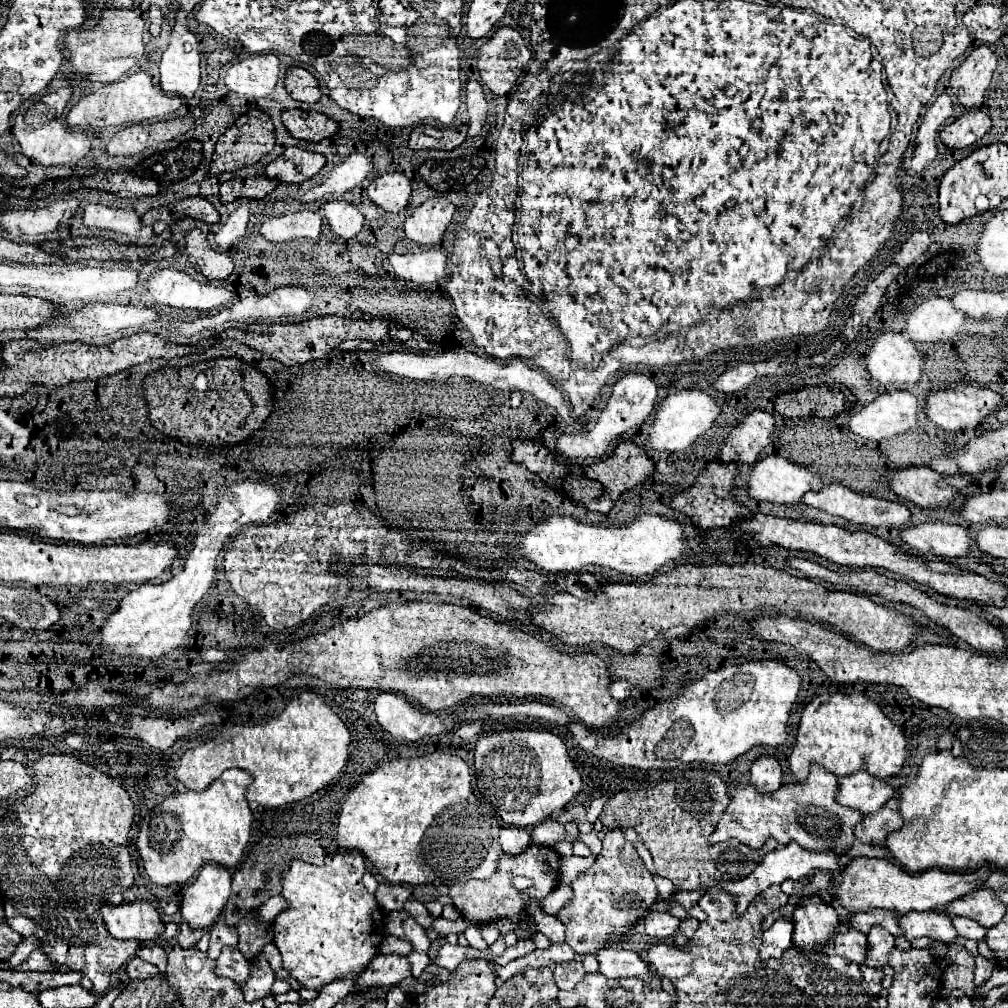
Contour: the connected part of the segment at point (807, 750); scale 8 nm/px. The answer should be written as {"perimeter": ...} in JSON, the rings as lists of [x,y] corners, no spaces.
{"perimeter":[[[861,692],[855,694],[823,694],[805,706],[801,714],[801,726],[797,744],[793,748],[791,772],[797,782],[807,778],[811,762],[827,768],[835,776],[845,776],[857,768],[865,768],[871,776],[889,778],[901,772],[905,764],[907,748],[903,730],[889,720],[881,708],[865,698]]]}

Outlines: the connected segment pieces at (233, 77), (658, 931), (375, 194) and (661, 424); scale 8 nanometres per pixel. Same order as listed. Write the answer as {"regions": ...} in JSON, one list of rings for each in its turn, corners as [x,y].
{"regions":[[[[253,54],[227,70],[225,84],[231,92],[259,100],[271,94],[277,78],[279,58],[275,54]]],[[[649,912],[643,920],[643,930],[651,938],[669,938],[677,932],[679,928],[679,918],[675,918],[669,912]]],[[[399,172],[381,174],[367,184],[367,196],[385,212],[399,212],[409,202],[411,182]]],[[[681,390],[681,392],[669,394],[667,398],[661,400],[657,414],[655,414],[655,422],[647,430],[651,448],[653,450],[669,450],[669,452],[683,450],[689,444],[693,444],[703,432],[713,428],[713,422],[717,420],[719,414],[721,414],[721,410],[719,410],[717,402],[701,390]]]]}

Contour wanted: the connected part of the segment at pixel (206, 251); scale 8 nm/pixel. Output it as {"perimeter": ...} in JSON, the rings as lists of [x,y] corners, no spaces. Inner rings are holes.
{"perimeter":[[[193,228],[185,234],[185,248],[187,248],[191,264],[207,280],[225,280],[233,272],[233,260],[229,258],[229,254],[215,252],[207,244],[207,240],[199,228]]]}

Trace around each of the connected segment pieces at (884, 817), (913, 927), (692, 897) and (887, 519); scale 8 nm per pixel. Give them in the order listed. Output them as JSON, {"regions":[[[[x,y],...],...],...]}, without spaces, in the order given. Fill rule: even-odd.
{"regions":[[[[883,806],[881,810],[863,816],[863,820],[853,828],[853,834],[865,844],[881,844],[883,838],[897,828],[901,828],[899,812]]],[[[907,912],[899,918],[899,924],[907,940],[921,936],[939,940],[943,944],[957,940],[957,930],[951,924],[951,916],[945,916],[943,912]]],[[[695,890],[695,892],[677,892],[673,904],[681,904],[685,910],[689,910],[691,906],[697,904],[697,900],[699,900],[701,894],[705,894],[705,890]]],[[[823,484],[821,490],[817,492],[807,492],[807,496],[801,500],[803,504],[815,506],[819,510],[825,510],[829,514],[841,516],[845,520],[857,522],[857,524],[869,524],[869,526],[887,526],[887,528],[901,528],[911,520],[911,512],[905,504],[901,502],[889,502],[889,500],[881,500],[881,498],[873,498],[873,496],[861,496],[841,484]]]]}

